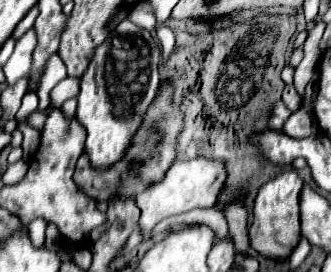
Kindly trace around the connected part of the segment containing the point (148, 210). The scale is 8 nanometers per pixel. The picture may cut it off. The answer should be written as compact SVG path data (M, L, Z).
M190 159L190 161L176 161L172 165L172 171L168 171L164 175L164 179L160 179L158 183L150 183L150 187L146 187L144 191L140 191L134 201L140 207L140 219L138 219L138 229L142 231L144 237L150 237L152 229L172 217L172 215L180 215L198 207L212 207L218 199L218 195L222 193L226 181L226 171L220 159Z

